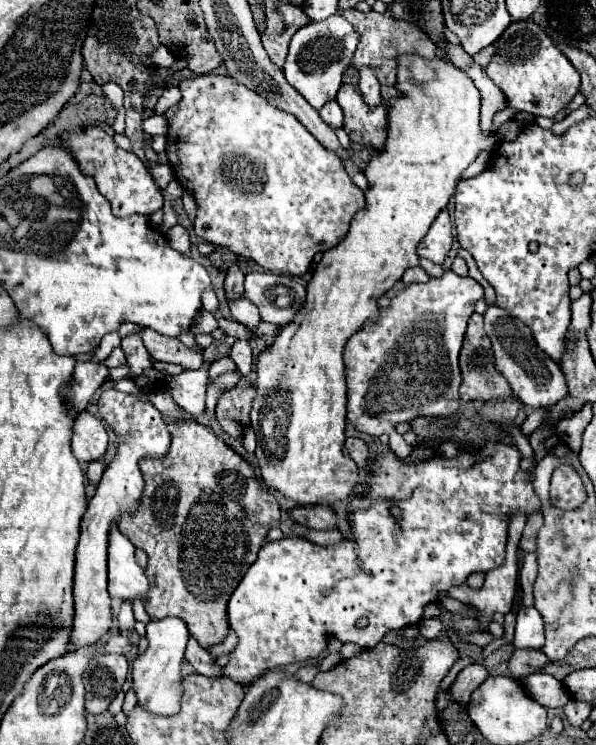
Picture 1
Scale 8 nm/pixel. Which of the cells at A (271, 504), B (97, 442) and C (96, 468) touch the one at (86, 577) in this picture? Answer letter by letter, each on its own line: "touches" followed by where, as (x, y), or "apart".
A: touches (141, 471)
B: touches (102, 420)
C: touches (101, 476)

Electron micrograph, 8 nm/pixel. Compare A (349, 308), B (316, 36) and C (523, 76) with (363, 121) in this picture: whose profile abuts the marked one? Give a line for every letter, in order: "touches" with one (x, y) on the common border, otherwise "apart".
A: touches (386, 127)
B: touches (337, 91)
C: apart

